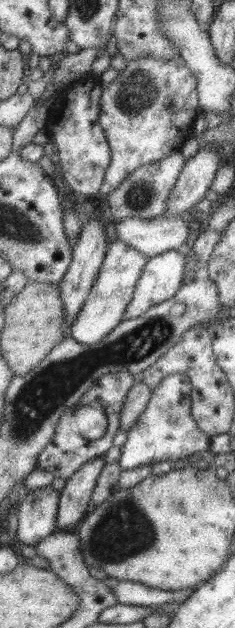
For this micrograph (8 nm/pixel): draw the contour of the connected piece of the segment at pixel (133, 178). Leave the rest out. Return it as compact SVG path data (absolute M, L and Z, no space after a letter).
M176 148L167 157L132 171L111 193L105 196L107 207L109 207L115 221L130 217L151 219L155 216L161 216L169 190L174 185L185 162L186 160Z

